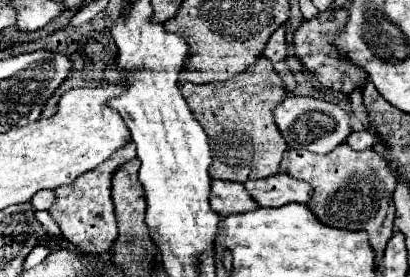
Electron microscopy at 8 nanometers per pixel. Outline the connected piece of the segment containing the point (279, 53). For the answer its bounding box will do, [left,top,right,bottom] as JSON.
[263,21,291,61]

